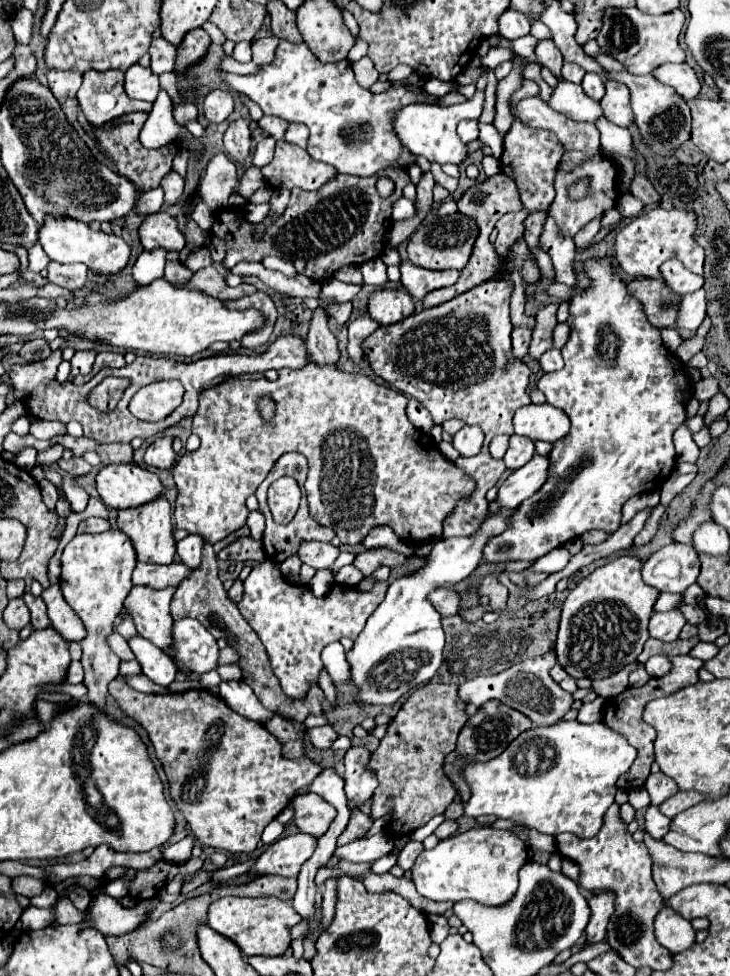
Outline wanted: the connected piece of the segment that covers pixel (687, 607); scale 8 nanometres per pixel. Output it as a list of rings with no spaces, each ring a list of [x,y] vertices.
[[[683,604],[681,612],[683,612],[683,616],[687,618],[689,624],[701,624],[707,618],[705,612],[699,606],[691,606],[691,604]]]

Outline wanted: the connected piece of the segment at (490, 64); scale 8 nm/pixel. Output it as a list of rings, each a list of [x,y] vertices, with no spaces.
[[[491,48],[485,56],[480,57],[480,61],[487,68],[497,68],[499,64],[511,60],[512,55],[511,48]]]

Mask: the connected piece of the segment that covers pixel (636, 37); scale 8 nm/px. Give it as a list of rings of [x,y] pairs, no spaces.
[[[607,8],[607,12],[603,12],[603,26],[595,40],[601,52],[619,60],[629,74],[651,74],[659,64],[685,60],[685,52],[677,42],[683,22],[685,14],[679,8],[661,16],[639,12],[639,8]]]

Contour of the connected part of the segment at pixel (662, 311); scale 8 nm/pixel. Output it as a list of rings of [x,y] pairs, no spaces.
[[[635,278],[627,282],[627,292],[643,304],[645,316],[653,326],[675,326],[679,296],[673,294],[663,282],[651,278]]]

